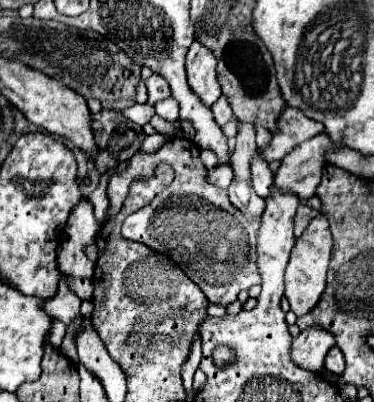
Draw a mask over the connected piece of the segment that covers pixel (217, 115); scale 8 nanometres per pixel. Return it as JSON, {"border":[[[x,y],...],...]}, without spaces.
{"border":[[[218,98],[218,102],[212,106],[212,114],[214,114],[214,120],[216,120],[216,124],[218,126],[224,126],[230,118],[234,118],[232,116],[232,110],[230,110],[230,106],[228,106],[228,102],[226,102],[226,98]]]}

